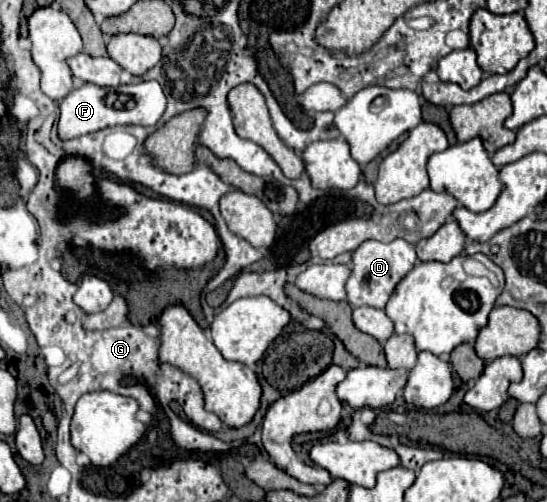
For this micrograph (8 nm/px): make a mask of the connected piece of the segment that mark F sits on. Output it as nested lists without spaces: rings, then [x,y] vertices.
[[[142,80],[136,84],[120,84],[118,88],[98,88],[96,84],[84,84],[72,90],[60,104],[58,134],[62,140],[78,138],[116,124],[140,124],[154,126],[166,110],[166,96],[156,80]]]

